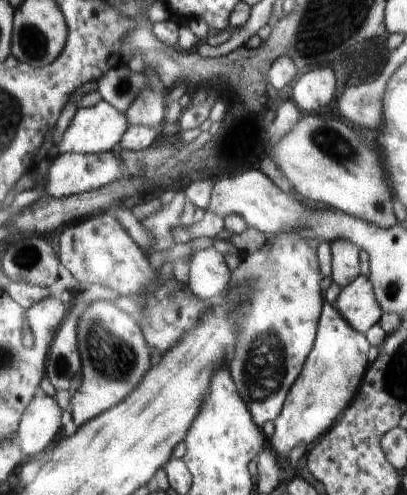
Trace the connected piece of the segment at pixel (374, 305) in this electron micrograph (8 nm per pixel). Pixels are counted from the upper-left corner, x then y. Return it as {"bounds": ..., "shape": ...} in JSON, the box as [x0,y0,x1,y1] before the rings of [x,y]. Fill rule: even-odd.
{"bounds":[335,276,385,334],"shape":[[[359,276],[353,284],[349,284],[337,298],[335,308],[361,334],[367,334],[385,314],[377,302],[371,278],[367,276]]]}

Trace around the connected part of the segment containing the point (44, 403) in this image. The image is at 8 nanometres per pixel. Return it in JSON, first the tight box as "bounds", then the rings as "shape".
{"bounds":[17,396,63,460],"shape":[[[37,396],[29,404],[21,428],[17,432],[21,450],[27,460],[35,460],[55,442],[59,430],[63,428],[63,410],[55,396]]]}

